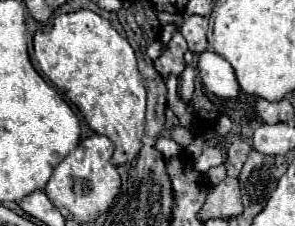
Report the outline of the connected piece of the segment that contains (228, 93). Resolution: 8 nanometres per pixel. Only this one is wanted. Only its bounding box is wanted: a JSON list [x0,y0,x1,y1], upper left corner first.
[199,51,241,99]

